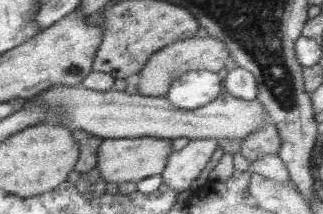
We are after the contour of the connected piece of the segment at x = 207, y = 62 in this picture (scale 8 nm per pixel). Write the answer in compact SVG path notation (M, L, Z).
M196 35L189 38L173 42L171 45L156 51L142 70L138 73L139 83L135 86L135 91L141 95L151 97L167 97L167 92L171 87L172 81L175 81L180 75L187 71L211 71L217 73L221 71L226 63L232 60L226 45L216 37L197 37Z

